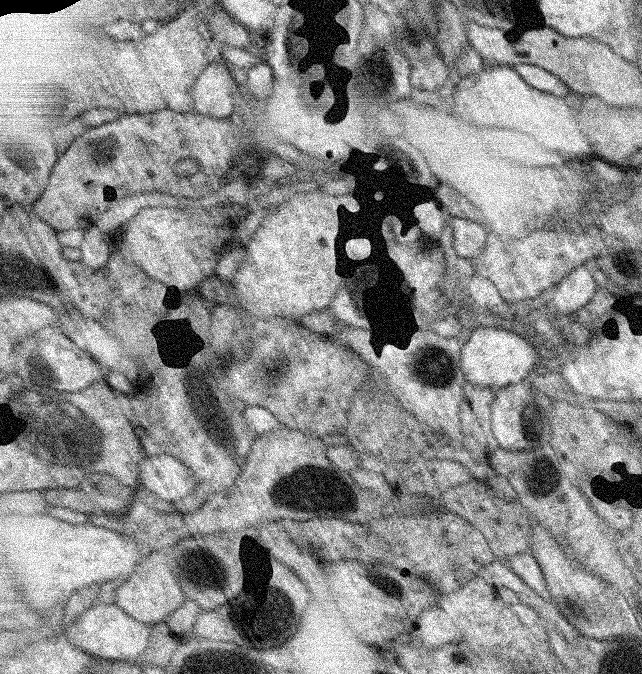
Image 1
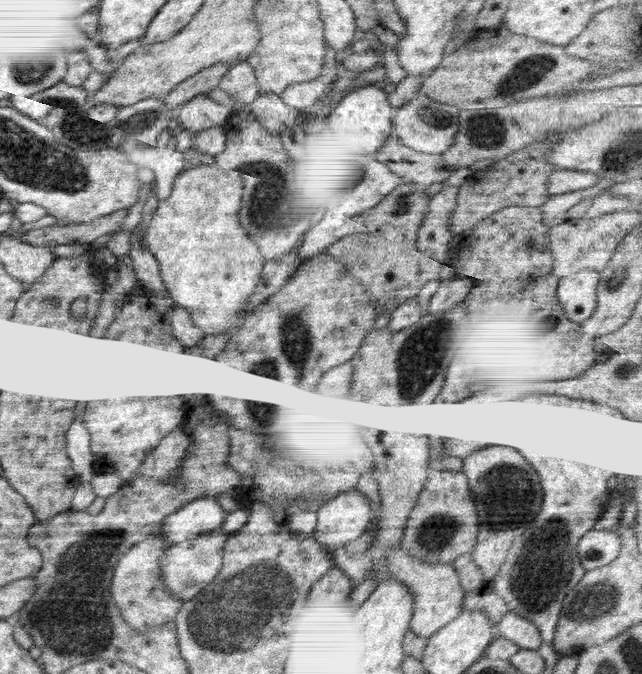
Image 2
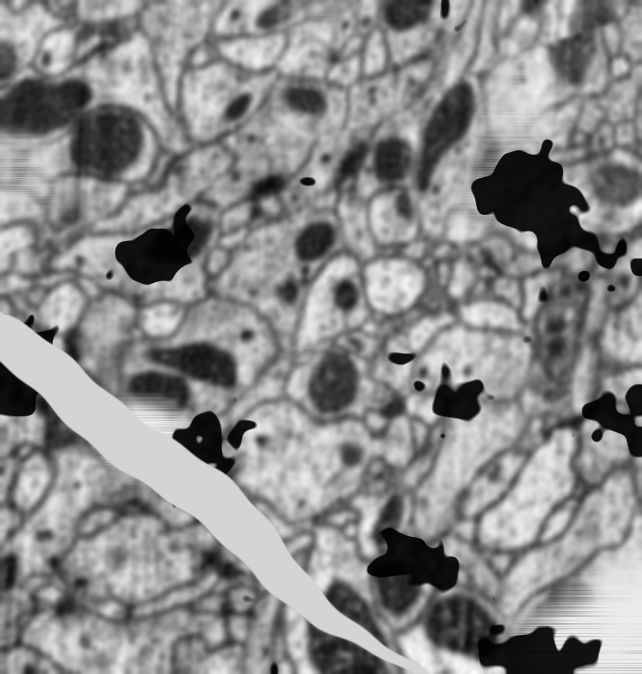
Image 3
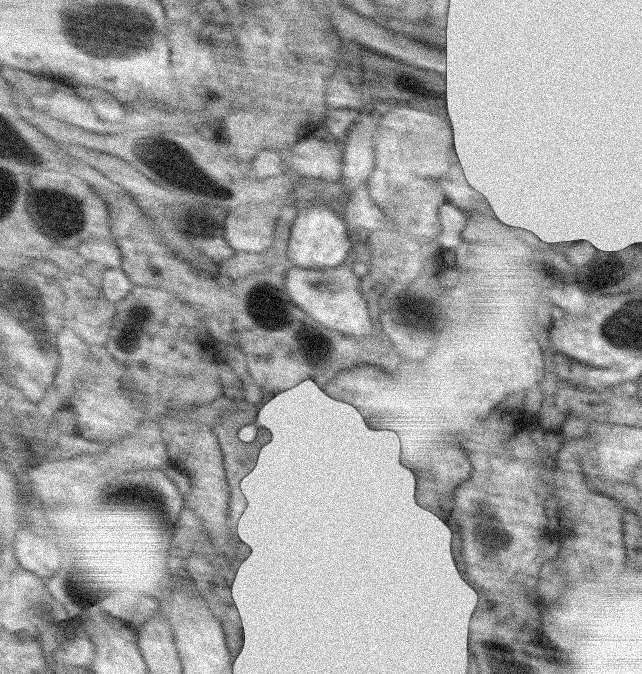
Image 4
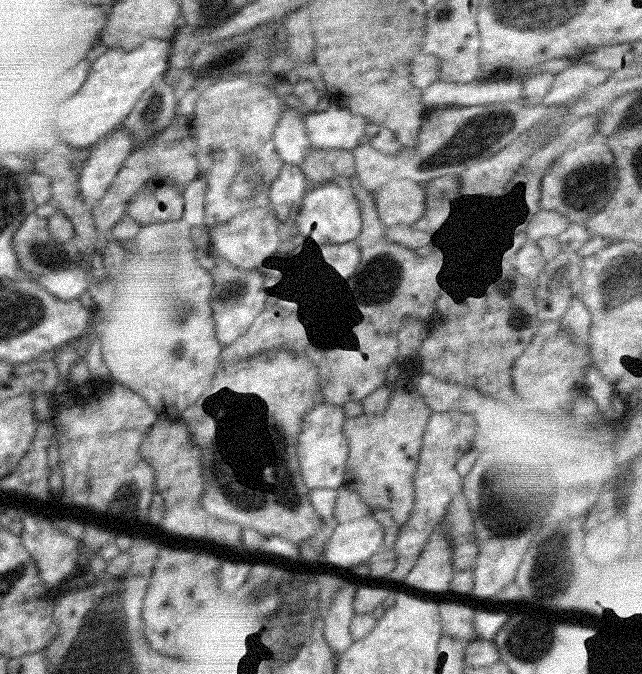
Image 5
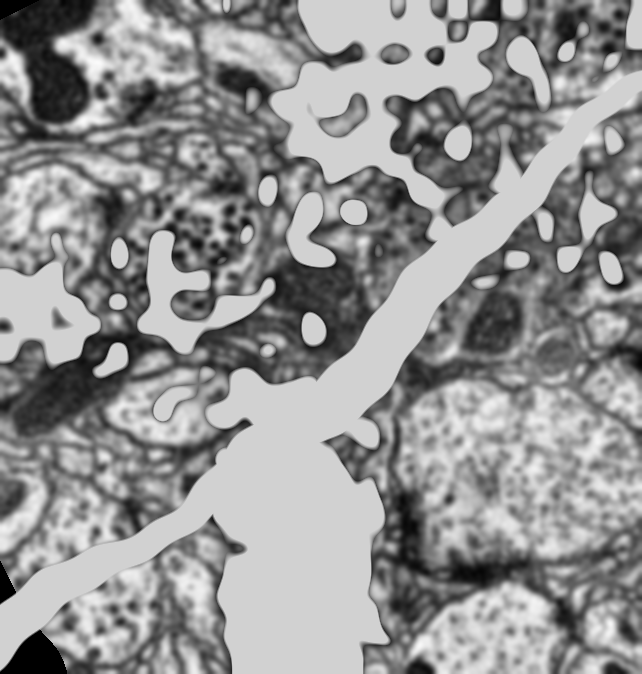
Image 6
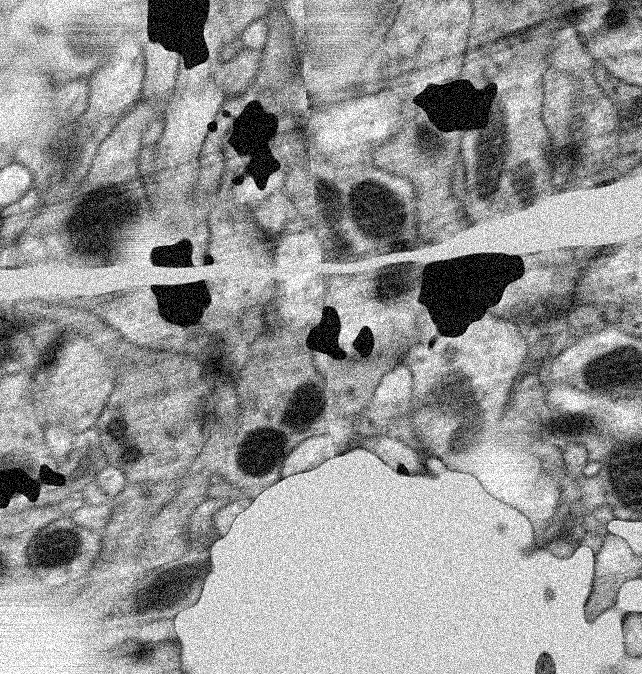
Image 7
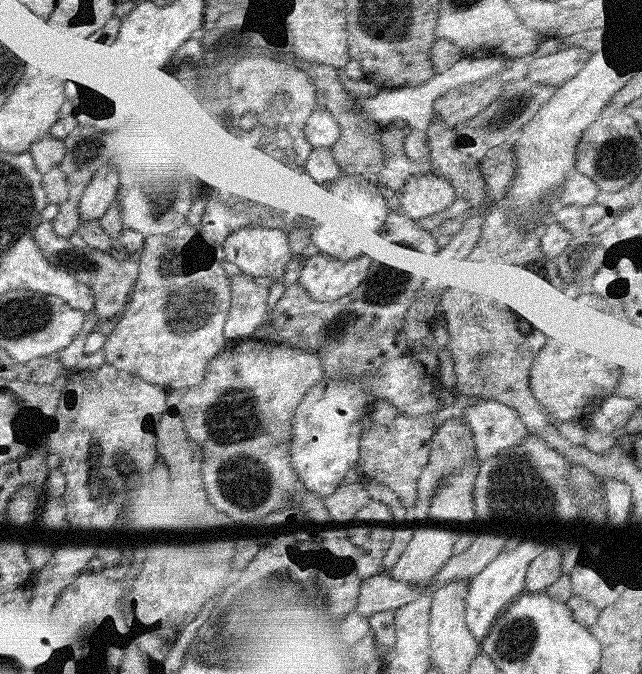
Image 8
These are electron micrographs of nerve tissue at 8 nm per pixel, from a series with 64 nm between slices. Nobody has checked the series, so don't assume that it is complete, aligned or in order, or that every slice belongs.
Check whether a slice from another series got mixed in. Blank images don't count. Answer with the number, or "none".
6

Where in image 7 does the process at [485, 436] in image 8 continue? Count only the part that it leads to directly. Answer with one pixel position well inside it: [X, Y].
[136, 316]

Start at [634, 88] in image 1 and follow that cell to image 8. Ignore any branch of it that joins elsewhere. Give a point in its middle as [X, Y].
[40, 98]

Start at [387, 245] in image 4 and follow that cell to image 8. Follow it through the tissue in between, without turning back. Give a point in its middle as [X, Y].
[259, 252]

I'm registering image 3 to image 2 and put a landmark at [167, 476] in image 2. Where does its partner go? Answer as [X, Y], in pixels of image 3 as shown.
[69, 518]

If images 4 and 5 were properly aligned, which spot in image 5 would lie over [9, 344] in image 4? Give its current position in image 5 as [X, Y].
[637, 323]

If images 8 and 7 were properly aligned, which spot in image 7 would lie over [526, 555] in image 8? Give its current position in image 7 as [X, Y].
[88, 118]

